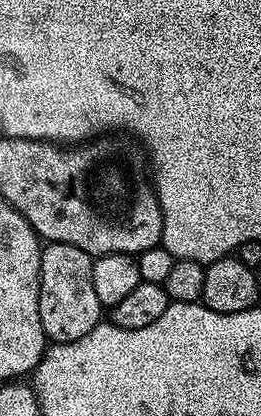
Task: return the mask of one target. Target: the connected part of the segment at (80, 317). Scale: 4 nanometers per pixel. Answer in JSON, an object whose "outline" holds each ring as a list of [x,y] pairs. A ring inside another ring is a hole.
{"outline":[[[54,241],[41,248],[38,315],[49,342],[61,345],[77,341],[82,339],[82,335],[90,335],[90,331],[101,324],[102,307],[94,291],[92,263],[93,258],[86,251],[73,245]]]}

